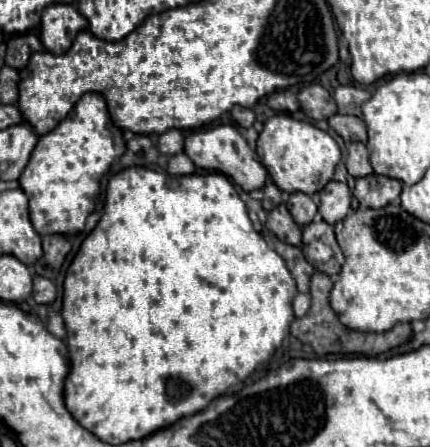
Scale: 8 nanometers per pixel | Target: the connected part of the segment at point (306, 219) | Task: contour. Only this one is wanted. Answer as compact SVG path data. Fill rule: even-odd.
M303 192L291 194L291 198L289 198L289 202L287 202L287 208L289 208L291 216L295 218L295 222L297 222L299 226L309 224L309 222L313 220L313 216L317 214L315 202L311 200L311 196L307 196L307 194L303 194Z

